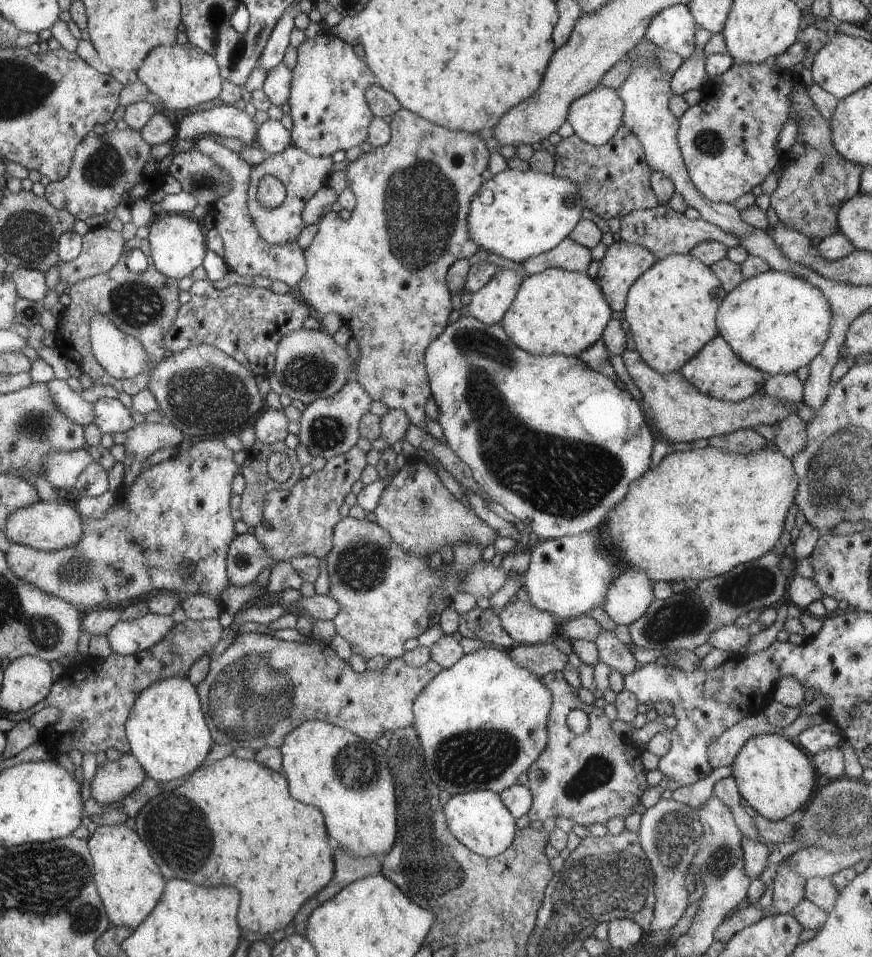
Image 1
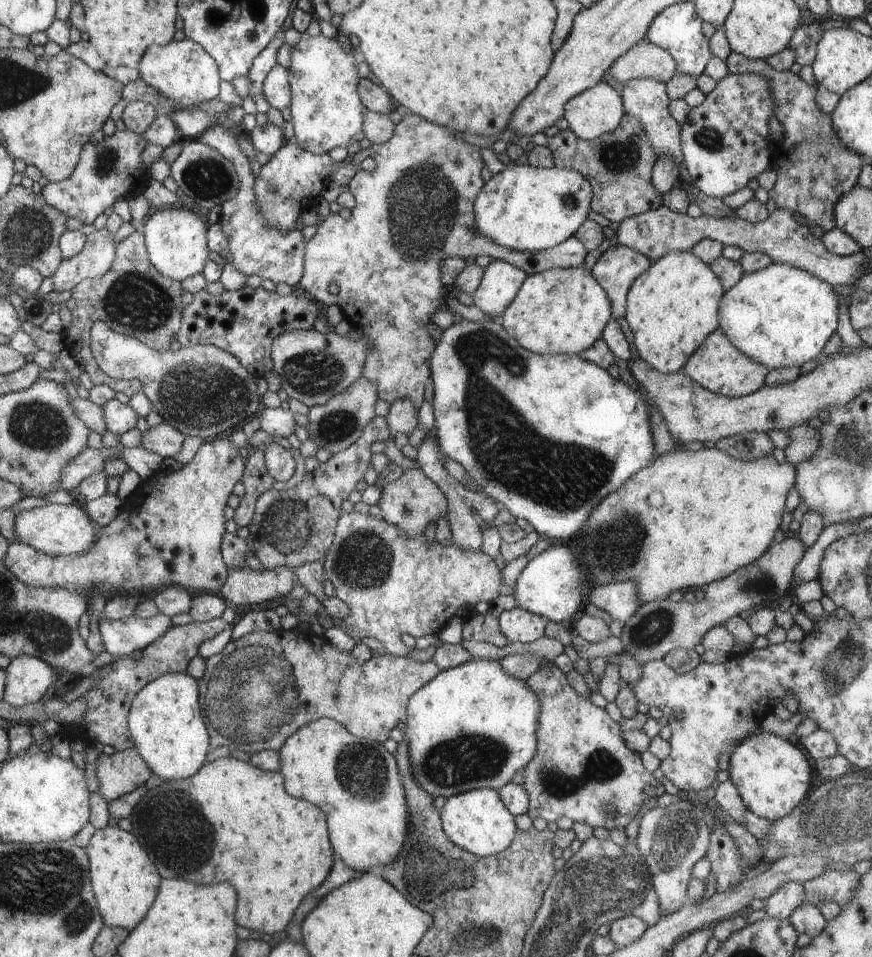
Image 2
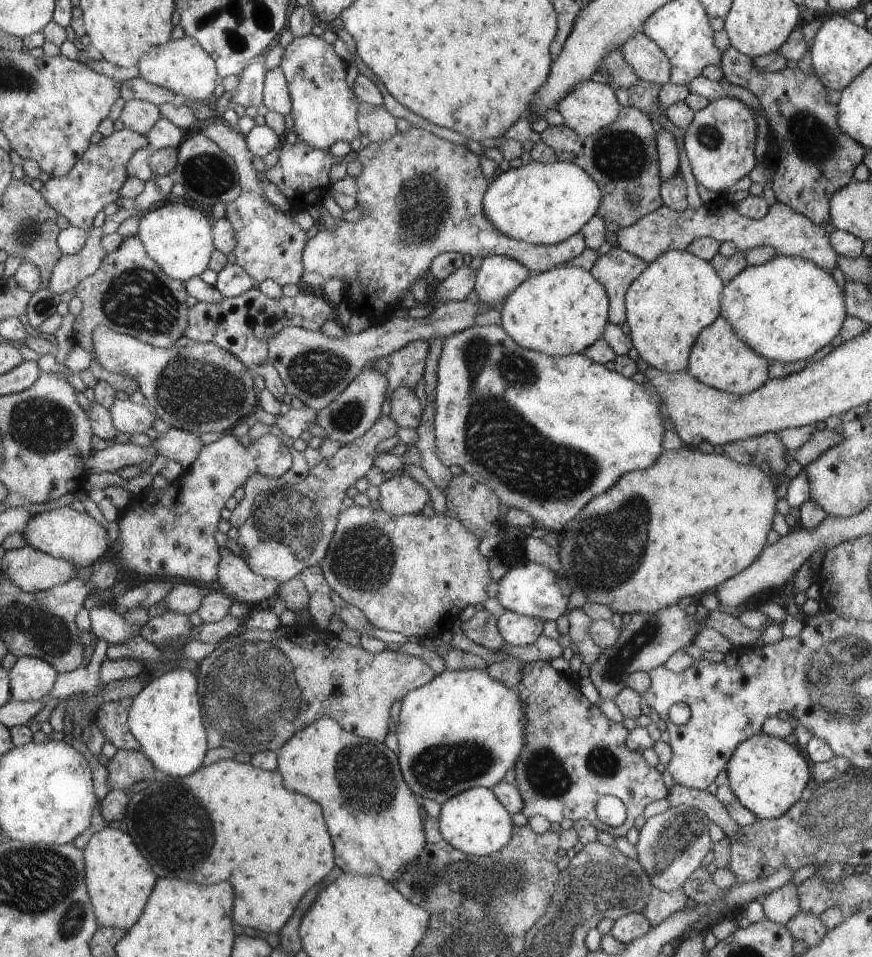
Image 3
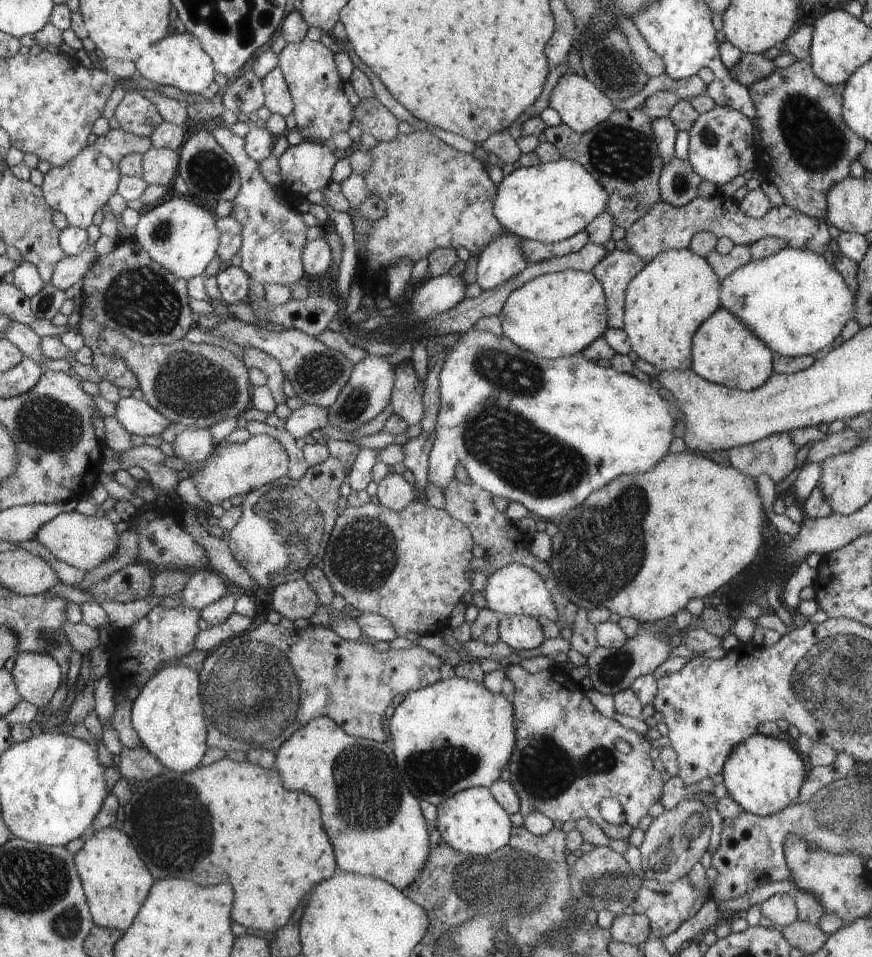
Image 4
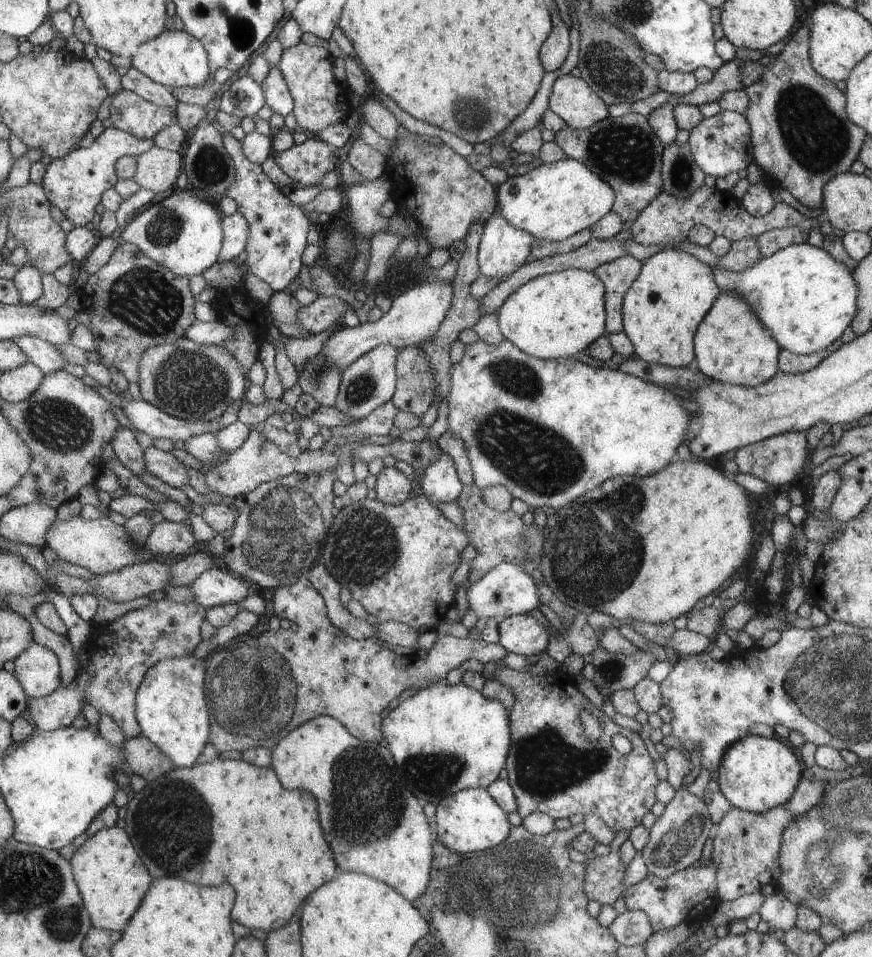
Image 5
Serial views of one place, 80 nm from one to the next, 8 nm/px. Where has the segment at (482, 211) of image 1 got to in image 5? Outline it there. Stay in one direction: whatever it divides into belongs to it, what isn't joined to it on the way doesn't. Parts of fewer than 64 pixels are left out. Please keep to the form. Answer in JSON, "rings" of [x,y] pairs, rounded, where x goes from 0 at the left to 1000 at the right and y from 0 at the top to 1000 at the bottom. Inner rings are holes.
{"rings":[[[650,164],[599,183],[585,182],[570,197],[570,216],[577,226],[591,238],[631,253],[651,250],[682,236],[705,214],[705,199],[667,168]]]}

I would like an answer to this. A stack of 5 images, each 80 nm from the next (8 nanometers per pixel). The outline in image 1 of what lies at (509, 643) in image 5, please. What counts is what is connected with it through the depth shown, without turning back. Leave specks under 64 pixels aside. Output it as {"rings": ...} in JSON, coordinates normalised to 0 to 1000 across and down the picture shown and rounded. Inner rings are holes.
{"rings":[[[592,626],[592,629],[579,631],[575,637],[571,638],[575,648],[575,653],[578,658],[591,669],[594,674],[612,674],[627,672],[635,667],[640,661],[640,648],[635,642],[618,637],[608,629],[599,629]]]}

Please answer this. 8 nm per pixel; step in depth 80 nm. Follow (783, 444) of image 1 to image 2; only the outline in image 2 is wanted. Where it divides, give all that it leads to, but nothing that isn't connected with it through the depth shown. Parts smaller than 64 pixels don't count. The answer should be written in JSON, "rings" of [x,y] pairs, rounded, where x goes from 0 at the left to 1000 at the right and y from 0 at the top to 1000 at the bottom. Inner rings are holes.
{"rings":[[[927,443],[904,448],[907,462],[900,469],[904,484],[917,485],[929,481],[940,466],[940,450]]]}

